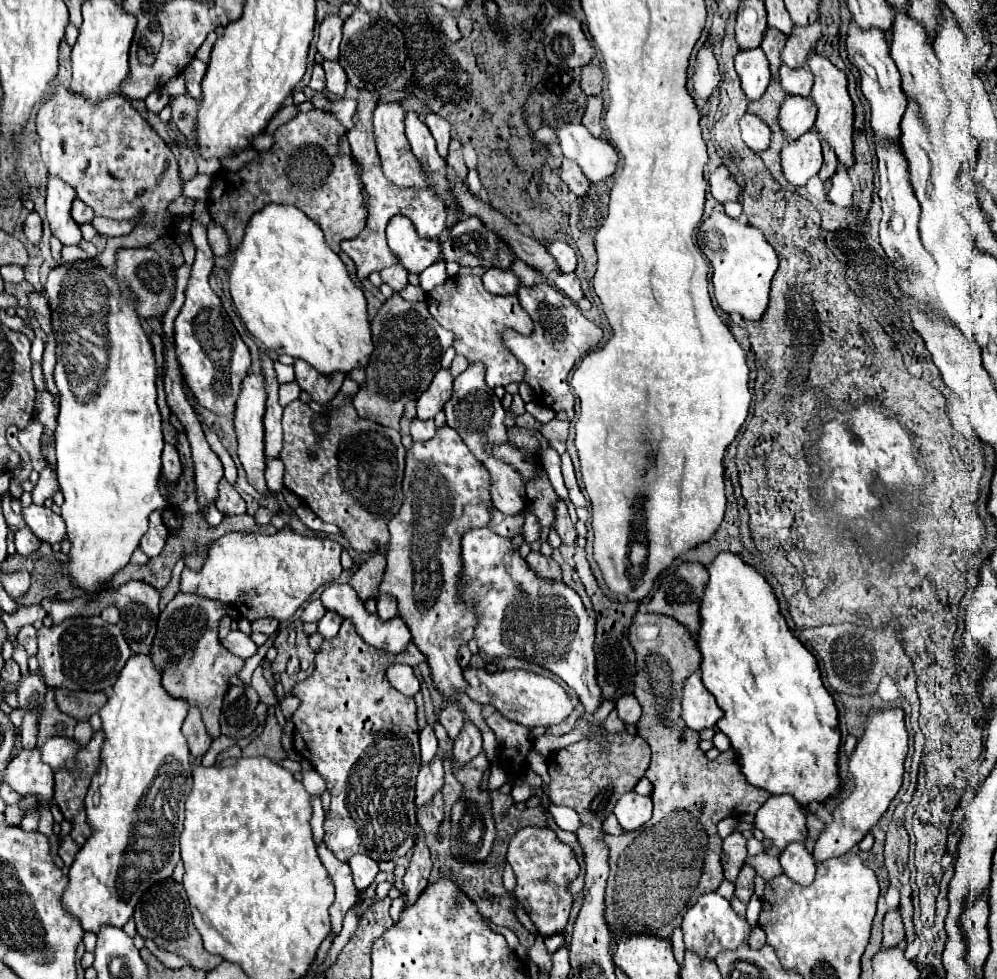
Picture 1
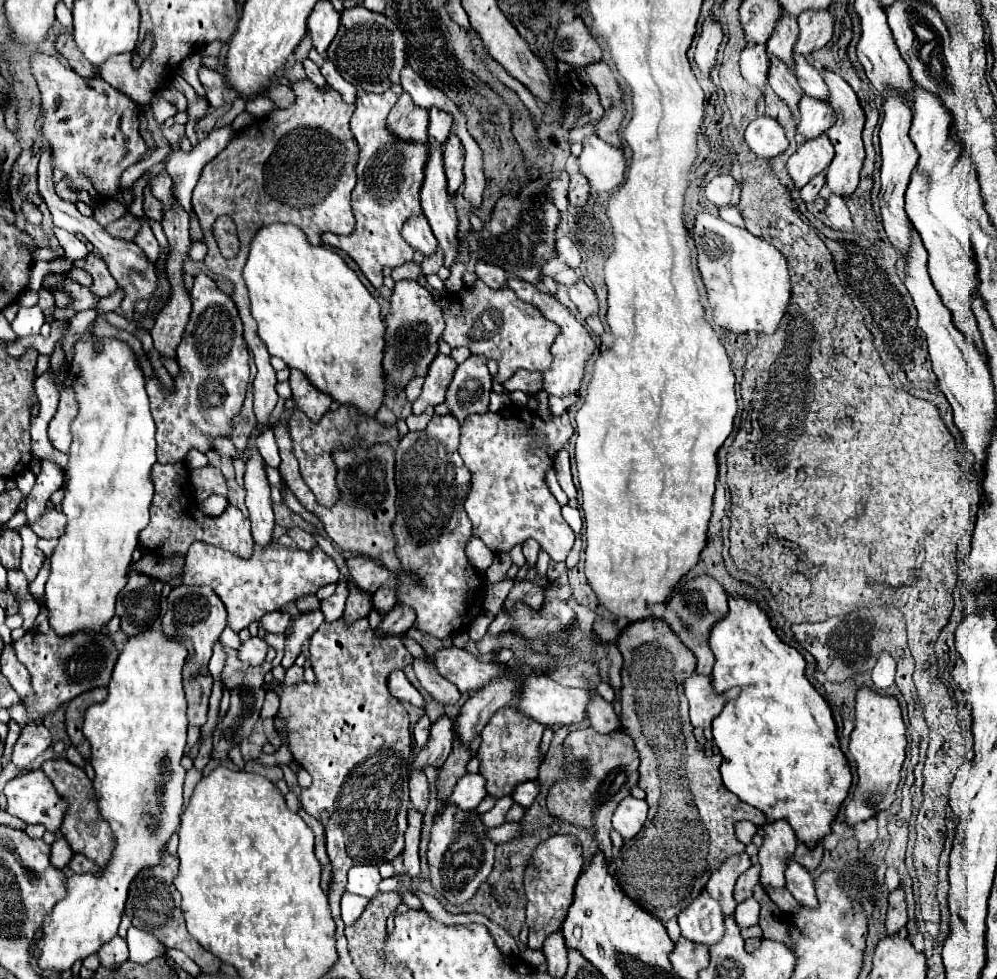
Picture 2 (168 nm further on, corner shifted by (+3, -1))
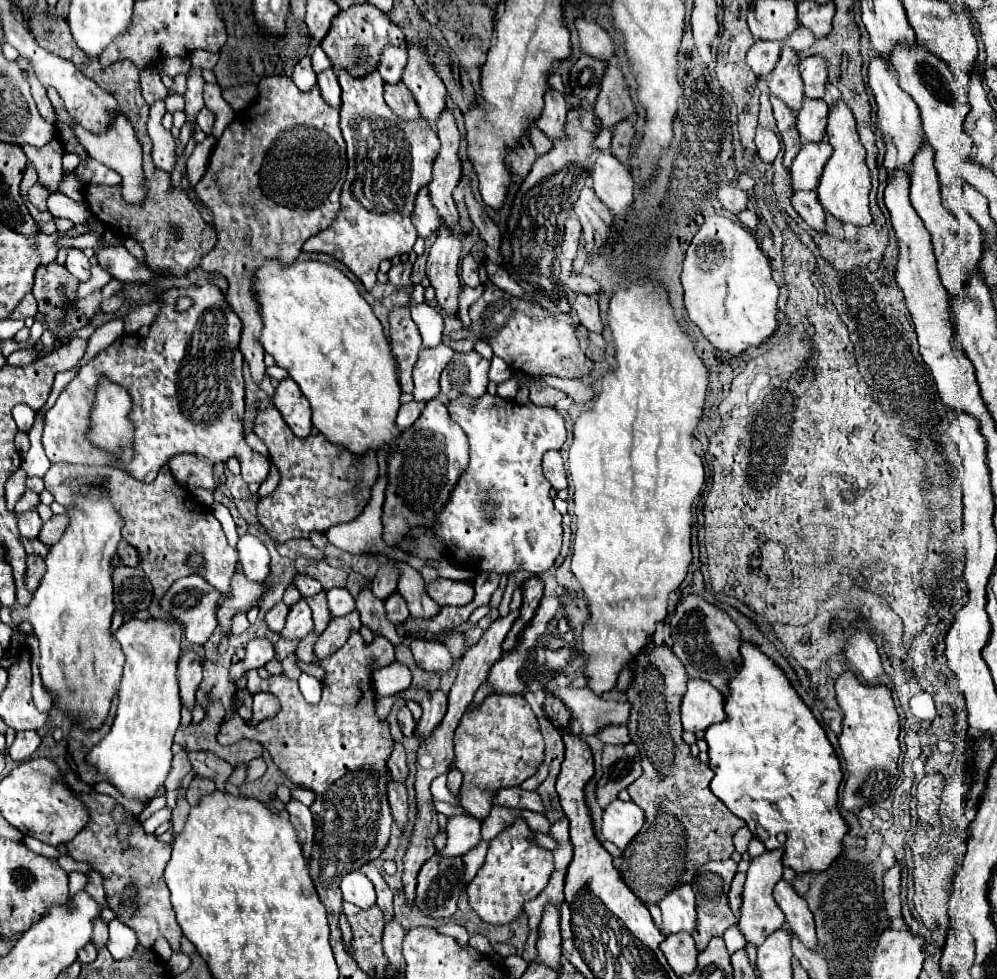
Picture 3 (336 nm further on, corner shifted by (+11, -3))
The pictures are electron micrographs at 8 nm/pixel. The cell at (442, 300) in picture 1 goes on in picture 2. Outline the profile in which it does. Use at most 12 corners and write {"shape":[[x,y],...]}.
{"shape":[[509,287],[451,297],[443,339],[517,369],[545,371],[559,327]]}

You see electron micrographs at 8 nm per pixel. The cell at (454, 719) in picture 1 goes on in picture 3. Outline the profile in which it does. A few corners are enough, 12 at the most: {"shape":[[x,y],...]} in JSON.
{"shape":[[369,585],[361,587],[357,611],[361,623],[381,633],[395,647],[405,637],[385,619],[385,607],[371,595]]}

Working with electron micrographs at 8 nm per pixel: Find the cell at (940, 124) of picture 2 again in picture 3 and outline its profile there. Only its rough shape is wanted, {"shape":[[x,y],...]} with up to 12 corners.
{"shape":[[923,141],[911,163],[911,205],[931,235],[947,293],[965,285],[981,257],[959,241],[943,207],[935,151]]}

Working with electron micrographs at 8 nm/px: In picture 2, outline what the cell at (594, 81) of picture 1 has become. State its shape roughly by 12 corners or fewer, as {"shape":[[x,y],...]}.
{"shape":[[593,63],[587,71],[597,87],[603,109],[623,99],[607,63]]}

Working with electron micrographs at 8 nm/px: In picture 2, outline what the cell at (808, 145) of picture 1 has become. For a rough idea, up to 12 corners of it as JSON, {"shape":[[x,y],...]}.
{"shape":[[827,135],[805,141],[787,161],[801,189],[829,167]]}

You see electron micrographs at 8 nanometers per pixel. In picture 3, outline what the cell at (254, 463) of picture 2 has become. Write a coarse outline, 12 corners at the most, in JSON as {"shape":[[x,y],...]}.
{"shape":[[249,531],[237,543],[239,563],[251,581],[269,575],[269,551]]}

